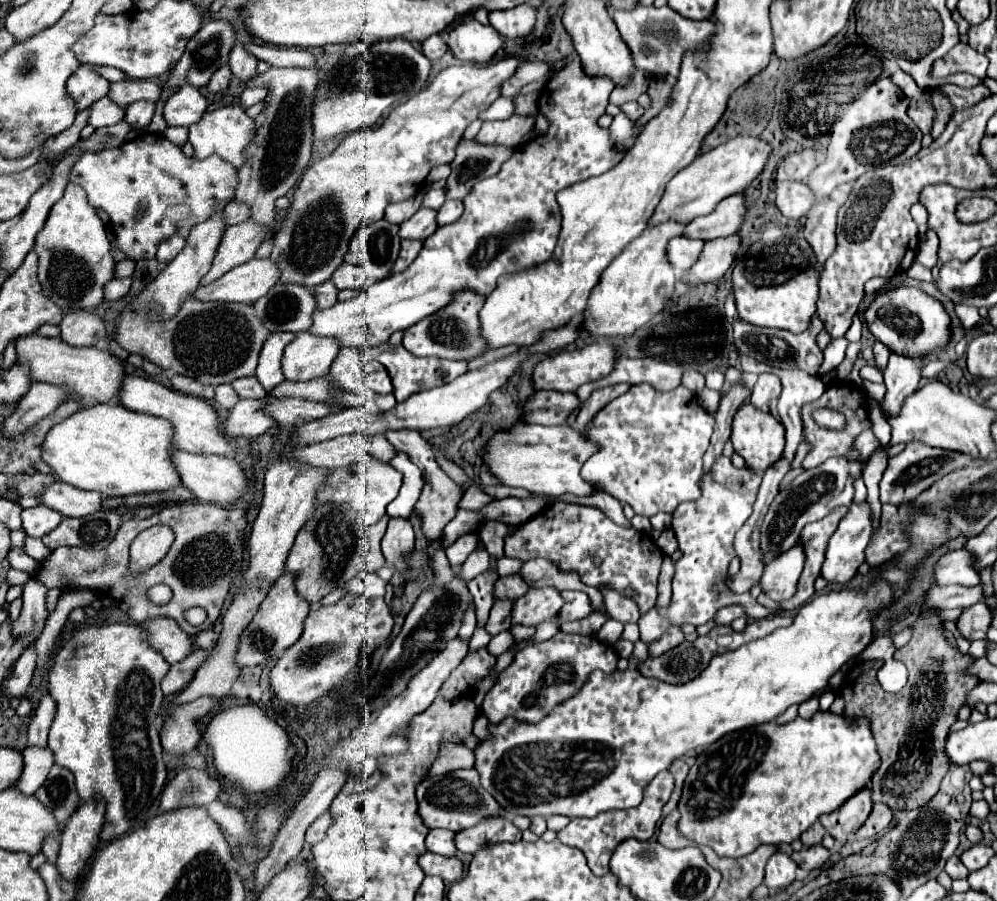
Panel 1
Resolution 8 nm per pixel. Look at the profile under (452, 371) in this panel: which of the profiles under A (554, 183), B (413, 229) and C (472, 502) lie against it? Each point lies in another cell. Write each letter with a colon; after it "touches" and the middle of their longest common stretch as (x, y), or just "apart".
A: touches (374, 344)
B: apart
C: apart

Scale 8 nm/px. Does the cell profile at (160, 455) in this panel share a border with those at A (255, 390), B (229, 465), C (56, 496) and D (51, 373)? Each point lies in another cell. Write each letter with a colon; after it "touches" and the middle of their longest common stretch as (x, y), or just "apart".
A: apart
B: touches (175, 468)
C: touches (80, 488)
D: touches (103, 402)

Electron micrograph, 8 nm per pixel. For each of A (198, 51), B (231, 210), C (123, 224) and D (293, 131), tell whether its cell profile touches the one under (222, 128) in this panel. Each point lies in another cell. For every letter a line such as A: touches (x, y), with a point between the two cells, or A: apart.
A: apart
B: apart
C: touches (219, 157)
D: touches (249, 144)

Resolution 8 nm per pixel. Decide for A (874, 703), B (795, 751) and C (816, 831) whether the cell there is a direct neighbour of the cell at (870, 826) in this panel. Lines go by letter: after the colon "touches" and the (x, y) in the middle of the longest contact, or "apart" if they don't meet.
A: touches (886, 804)
B: apart
C: apart

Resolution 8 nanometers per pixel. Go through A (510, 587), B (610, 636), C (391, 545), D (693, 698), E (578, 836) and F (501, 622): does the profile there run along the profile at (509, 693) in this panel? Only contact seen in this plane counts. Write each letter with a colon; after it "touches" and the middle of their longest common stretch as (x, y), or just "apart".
A: apart
B: touches (602, 641)
C: apart
D: touches (556, 705)
E: apart
F: apart

